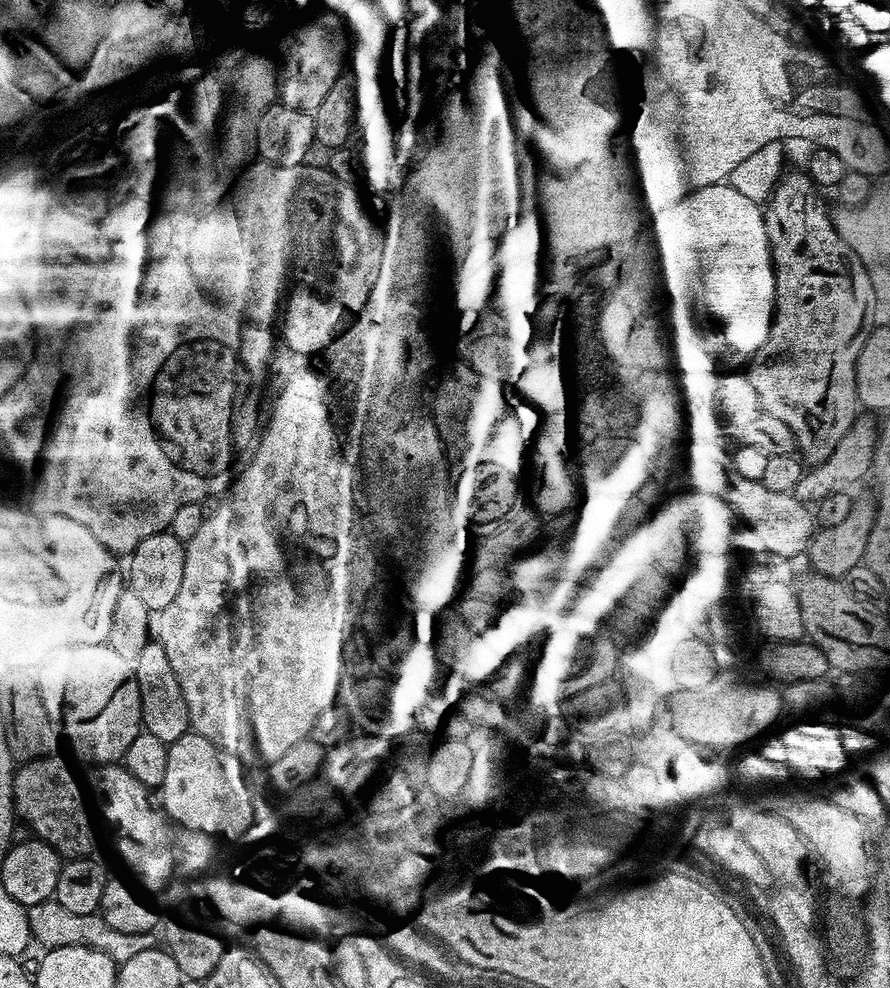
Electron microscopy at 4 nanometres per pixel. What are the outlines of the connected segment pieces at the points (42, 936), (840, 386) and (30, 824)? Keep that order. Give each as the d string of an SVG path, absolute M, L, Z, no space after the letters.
M53 898L46 902L38 902L38 906L30 906L27 910L28 926L32 931L32 940L41 944L41 949L61 948L62 946L86 946L106 954L117 964L126 963L134 954L142 954L142 950L150 950L154 947L153 937L147 932L138 934L126 934L120 930L114 930L104 921L103 916L97 914L69 914L58 906Z
M788 170L766 202L763 213L776 279L776 307L768 341L746 365L761 409L794 430L799 455L808 462L830 458L842 434L856 421L856 363L868 307L874 304L867 268L838 234L819 195L807 171Z
M60 754L44 756L41 760L30 760L21 763L15 769L12 778L12 806L17 817L24 819L23 827L35 839L48 844L55 852L64 858L84 858L89 855L92 848L92 824L88 821L88 808L84 805L86 788L76 777L76 772L60 757Z

